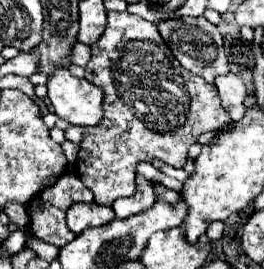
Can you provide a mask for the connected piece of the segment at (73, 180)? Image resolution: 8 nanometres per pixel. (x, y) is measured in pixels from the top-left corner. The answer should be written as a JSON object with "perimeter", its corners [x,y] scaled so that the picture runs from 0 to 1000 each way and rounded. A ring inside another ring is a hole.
{"perimeter":[[[284,639],[231,647],[208,669],[208,684],[193,684],[170,706],[155,706],[148,721],[133,721],[133,736],[117,736],[117,751],[102,758],[102,796],[110,796],[102,862],[125,885],[163,892],[178,907],[201,907],[201,914],[223,914],[223,922],[246,914],[254,900],[269,900],[284,885],[284,870],[246,833],[246,796],[254,796],[261,766],[284,758],[284,751],[299,751],[299,743],[352,743],[352,714],[307,677],[307,662]]]}

